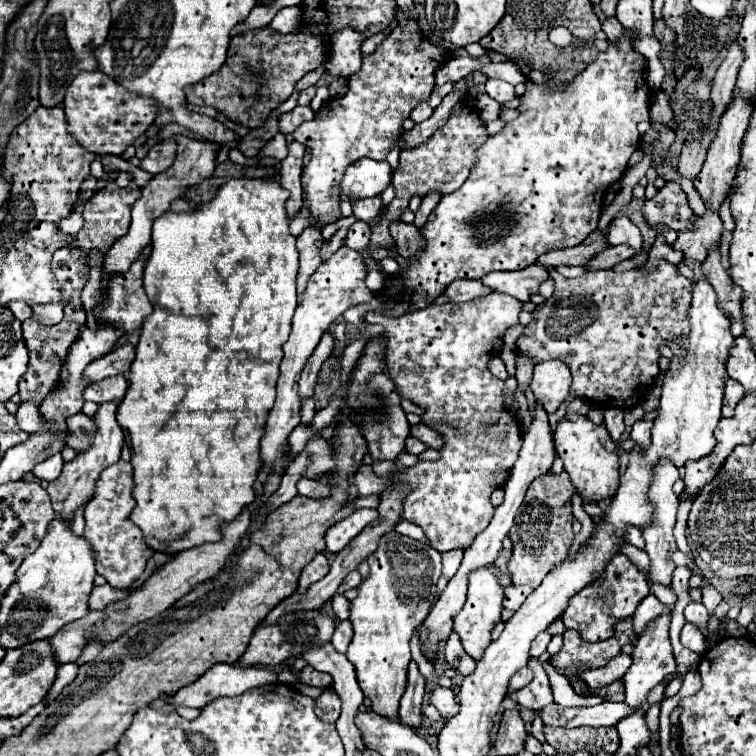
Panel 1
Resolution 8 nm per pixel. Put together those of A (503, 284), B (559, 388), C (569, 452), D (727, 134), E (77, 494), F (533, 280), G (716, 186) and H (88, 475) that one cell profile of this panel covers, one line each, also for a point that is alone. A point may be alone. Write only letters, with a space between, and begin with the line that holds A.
A F
B
C
D G
E H

